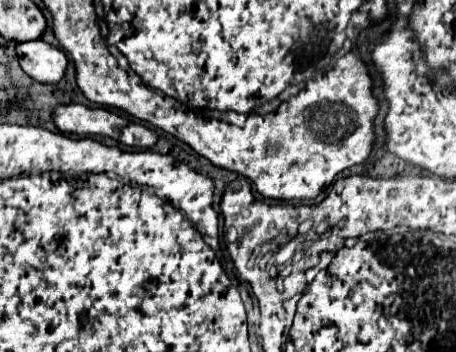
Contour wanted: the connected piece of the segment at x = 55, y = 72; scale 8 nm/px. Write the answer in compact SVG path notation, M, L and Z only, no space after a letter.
M43 40L17 44L17 56L21 68L41 84L59 84L69 64L63 50Z

